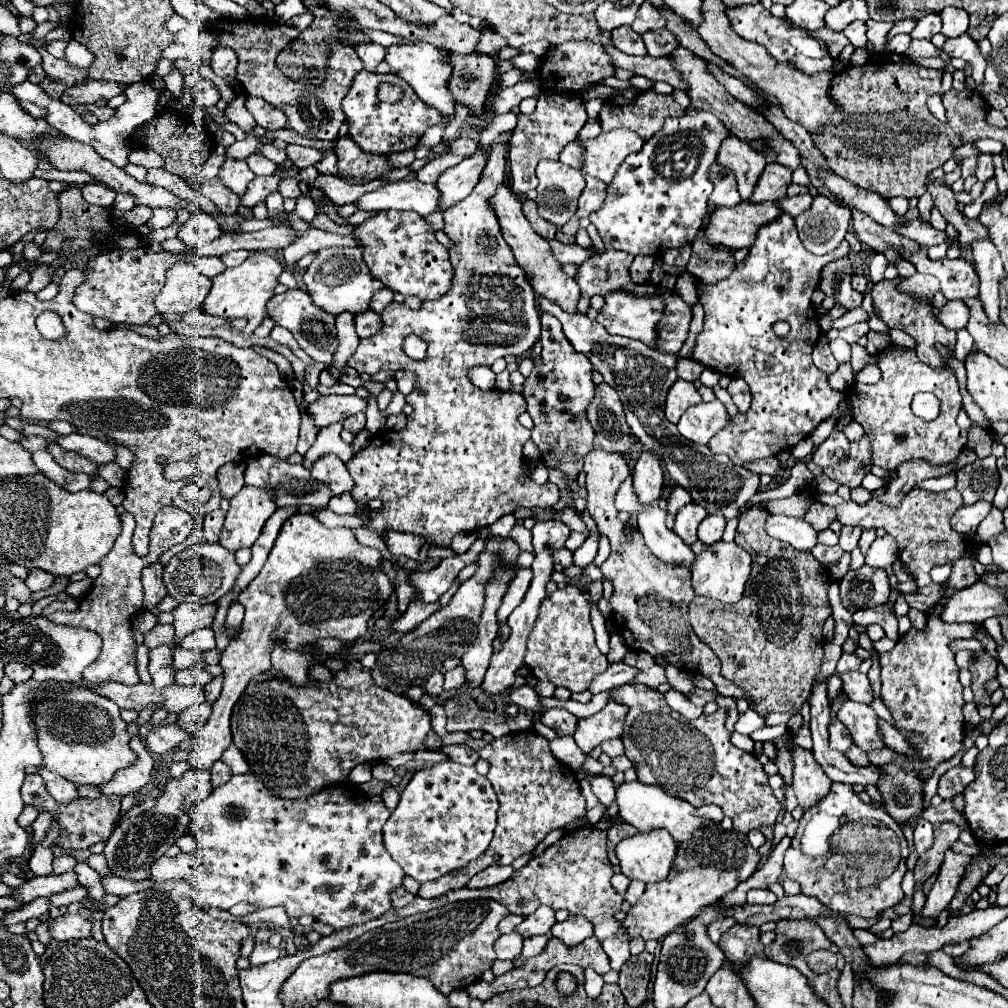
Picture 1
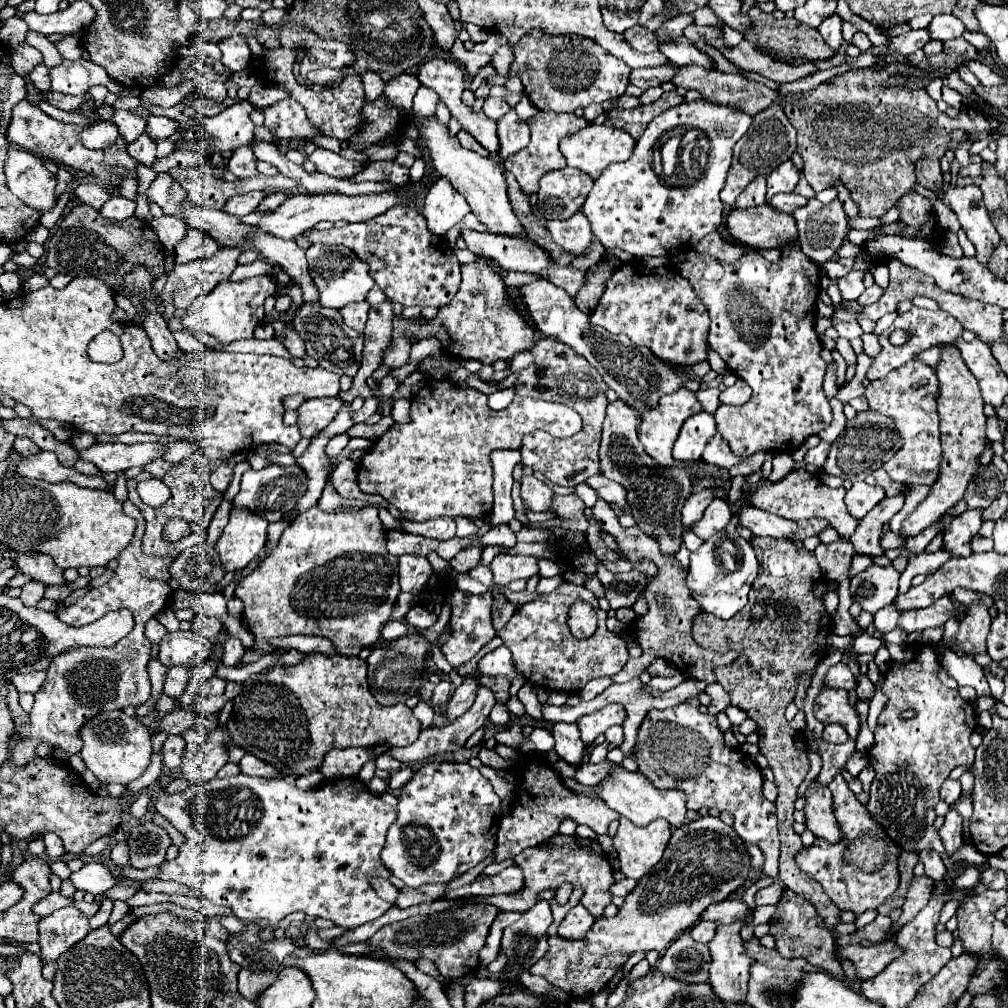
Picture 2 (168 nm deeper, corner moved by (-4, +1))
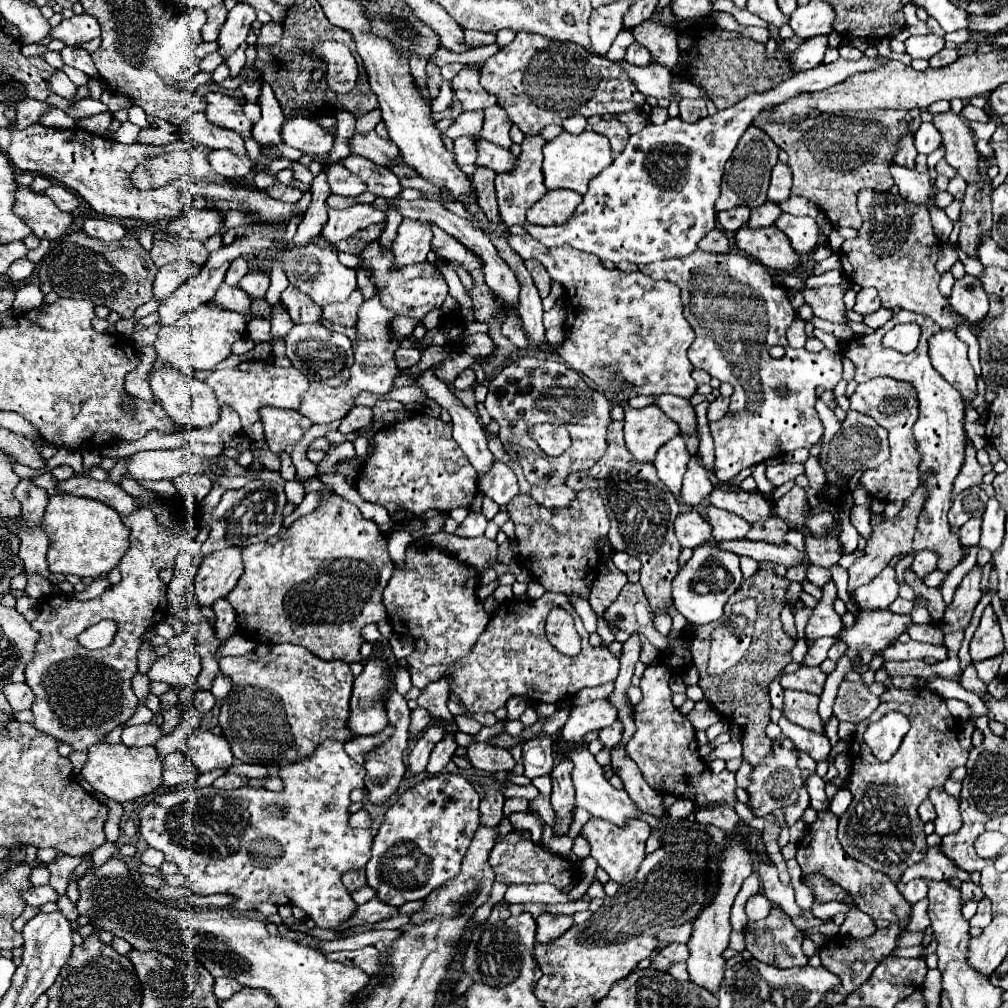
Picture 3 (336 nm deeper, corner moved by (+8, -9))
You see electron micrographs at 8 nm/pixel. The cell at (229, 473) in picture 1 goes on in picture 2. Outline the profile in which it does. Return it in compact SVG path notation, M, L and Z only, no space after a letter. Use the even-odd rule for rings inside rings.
M221 464L219 468L215 468L211 472L211 484L217 492L225 492L227 486L229 486L229 480L231 480L231 472L233 472L233 466L235 464Z

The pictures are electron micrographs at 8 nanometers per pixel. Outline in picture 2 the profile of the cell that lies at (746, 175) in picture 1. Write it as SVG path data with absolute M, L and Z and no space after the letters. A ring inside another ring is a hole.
M755 178L747 188L745 192L735 200L733 208L751 208L751 206L761 206L765 204L765 178Z

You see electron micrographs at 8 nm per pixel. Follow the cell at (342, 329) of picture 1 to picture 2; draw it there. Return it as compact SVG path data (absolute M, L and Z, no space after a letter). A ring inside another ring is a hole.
M363 300L363 302L353 302L353 304L347 304L345 308L341 308L341 316L343 316L343 322L351 328L355 328L357 332L363 332L365 328L365 322L367 322L367 310L369 310L369 302Z

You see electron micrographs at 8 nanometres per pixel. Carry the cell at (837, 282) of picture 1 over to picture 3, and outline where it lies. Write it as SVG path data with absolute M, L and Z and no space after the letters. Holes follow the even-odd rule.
M861 288L857 292L857 302L855 302L853 310L857 314L865 316L865 314L871 314L871 312L879 310L879 306L881 306L881 300L879 300L877 290L873 290L873 288Z

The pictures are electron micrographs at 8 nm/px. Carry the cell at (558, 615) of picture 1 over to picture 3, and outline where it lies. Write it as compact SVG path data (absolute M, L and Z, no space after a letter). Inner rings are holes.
M545 592L537 600L517 600L515 604L509 600L499 604L487 630L477 640L473 654L455 662L445 676L451 676L451 690L461 696L469 712L495 712L497 708L505 706L511 696L525 696L535 702L559 704L567 698L573 698L587 686L599 686L615 680L617 670L617 656L613 656L607 646L589 644L589 632L585 630L581 616L573 610L567 596ZM555 606L565 608L575 618L577 632L583 640L583 650L579 656L563 656L547 640L545 620Z

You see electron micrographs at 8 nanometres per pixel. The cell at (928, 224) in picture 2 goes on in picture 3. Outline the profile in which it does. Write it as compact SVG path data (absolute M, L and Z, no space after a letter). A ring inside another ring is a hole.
M861 190L857 208L863 216L859 236L855 240L845 240L841 246L841 264L847 278L859 286L877 288L883 308L905 308L929 316L941 328L957 330L963 318L937 288L939 272L935 262L939 256L939 240L933 234L929 212L905 202L899 194L875 190Z

